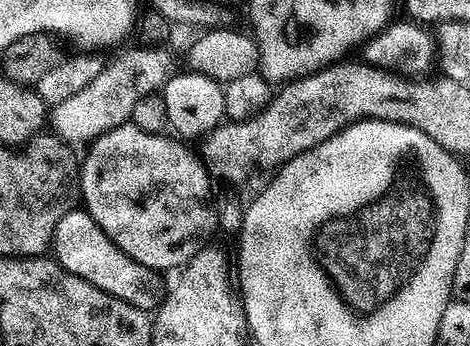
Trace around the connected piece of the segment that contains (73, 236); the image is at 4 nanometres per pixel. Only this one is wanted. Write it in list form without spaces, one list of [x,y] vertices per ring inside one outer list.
[[[75,210],[60,218],[60,226],[56,226],[54,231],[52,256],[67,272],[76,274],[76,278],[84,278],[84,282],[147,314],[157,309],[168,291],[167,285],[162,285],[161,271],[144,266],[136,262],[136,258],[124,254],[124,250],[120,250],[120,246],[116,246],[116,242],[112,242],[112,238],[108,238],[100,226],[96,226],[90,213],[85,210]]]

